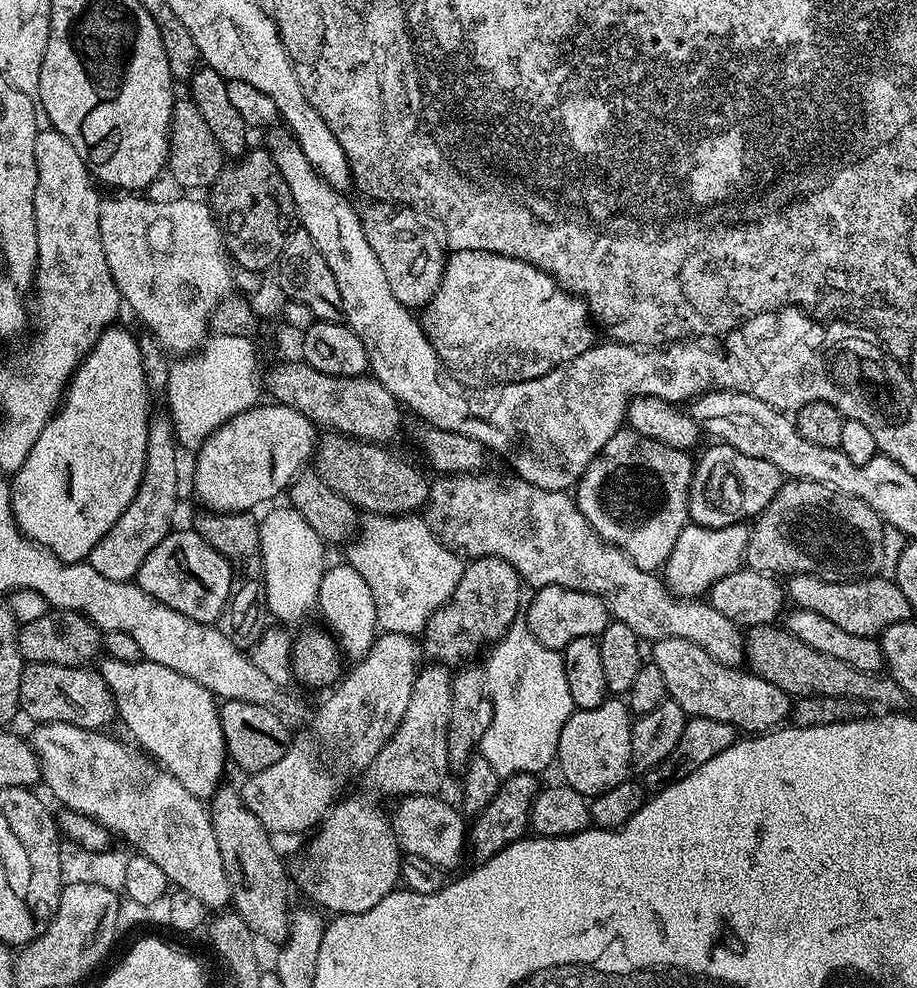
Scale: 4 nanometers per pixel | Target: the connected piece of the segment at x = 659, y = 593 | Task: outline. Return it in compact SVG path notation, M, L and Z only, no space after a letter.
M444 474L438 480L431 481L428 490L428 503L422 509L423 521L428 524L433 534L448 548L459 550L461 553L467 554L469 557L475 558L478 556L497 556L506 562L510 562L510 566L514 566L514 570L520 575L521 581L525 585L532 584L533 589L545 588L551 584L557 584L563 588L570 590L578 590L579 592L589 592L598 598L604 600L605 606L608 608L612 620L620 620L626 626L630 626L630 630L634 630L634 634L640 636L641 641L655 642L657 640L665 640L666 638L682 638L686 642L694 642L694 646L702 646L702 650L706 650L706 654L710 654L710 658L714 658L718 662L722 662L727 668L740 668L745 663L745 633L742 631L741 625L730 622L730 618L725 618L722 614L718 614L718 610L714 610L714 606L710 606L700 598L679 598L673 596L668 591L663 579L656 572L647 572L638 566L634 566L634 562L630 562L630 558L622 550L618 550L613 544L608 544L594 530L594 526L590 526L590 522L586 522L586 518L578 510L575 499L568 492L555 492L554 490L542 490L533 484L527 484L525 480L519 478L511 478L512 480L499 480L496 476L484 476L485 474Z

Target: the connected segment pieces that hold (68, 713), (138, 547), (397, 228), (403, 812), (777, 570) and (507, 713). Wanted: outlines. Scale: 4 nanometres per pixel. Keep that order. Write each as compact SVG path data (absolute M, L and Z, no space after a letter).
M25 663L24 673L20 679L20 706L19 711L25 712L32 722L49 724L50 722L66 722L83 728L97 730L107 729L111 720L117 719L116 700L112 692L106 686L106 682L100 676L99 671L91 667L71 668L70 666L58 666L57 664L33 664Z
M164 414L153 415L148 422L146 466L136 496L88 555L87 563L92 564L102 578L135 581L142 562L146 562L146 554L173 531L172 519L176 516L176 499L180 496L180 460L176 452L178 445L171 419Z
M372 202L369 205L362 212L366 242L370 242L378 262L382 262L382 271L390 282L390 290L394 290L394 298L398 298L398 302L407 308L423 309L442 282L446 248L441 237L437 233L436 237L422 224L416 218L415 211L392 212L393 205L388 202Z
M436 794L406 796L397 804L400 805L390 819L401 849L407 855L426 858L426 862L441 870L458 867L460 859L466 856L466 820L464 824L461 809L440 800Z
M789 479L787 482L781 483L778 494L774 494L774 498L767 504L763 512L755 517L754 525L748 533L748 545L746 546L746 554L744 555L744 564L754 569L755 572L767 572L775 574L780 578L787 578L795 576L798 572L805 572L811 576L822 578L826 582L842 582L843 584L848 584L851 580L862 580L870 576L879 576L884 568L883 532L885 527L885 522L881 520L879 514L865 500L859 500L853 496L836 492L833 488L827 488L818 482Z
M518 615L506 634L489 649L487 662L484 662L487 689L492 700L490 727L480 739L479 753L490 762L502 778L518 773L540 774L555 761L558 740L562 728L575 712L576 707L566 681L563 655L555 648L543 646L530 633L529 622L525 615Z

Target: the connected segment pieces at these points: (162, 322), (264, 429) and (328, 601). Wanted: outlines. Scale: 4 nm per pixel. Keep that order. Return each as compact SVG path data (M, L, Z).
M112 194L112 197L101 199L98 214L98 230L102 234L102 250L106 250L106 262L110 266L110 274L120 291L121 301L132 307L132 312L152 331L152 336L168 352L177 352L177 357L183 358L195 353L203 345L210 332L210 321L216 308L223 300L229 299L232 292L232 268L227 248L224 247L224 233L212 214L211 207L200 200L143 200L140 194Z
M261 402L255 408L230 418L195 453L192 488L205 509L213 512L247 512L283 493L309 467L318 443L318 428L310 418L285 404Z
M347 563L325 569L322 585L319 586L319 598L317 607L321 611L326 625L336 636L341 653L351 661L357 662L363 659L369 652L378 635L376 608L370 587L364 578Z

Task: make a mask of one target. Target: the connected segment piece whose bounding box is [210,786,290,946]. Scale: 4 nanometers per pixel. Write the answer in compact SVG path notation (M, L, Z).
M235 787L217 788L211 797L210 808L214 834L218 838L218 850L222 850L222 866L226 866L226 874L232 883L231 907L261 941L269 940L273 946L283 944L288 939L290 919L290 872L284 869L284 860L272 845L273 837L262 826L259 818L245 806L244 799Z

